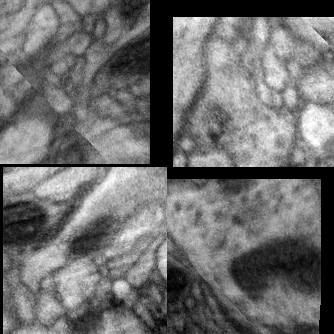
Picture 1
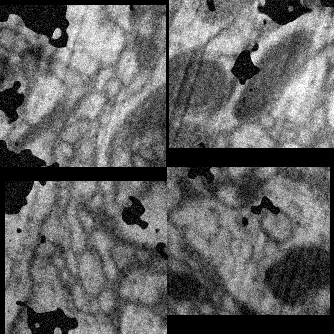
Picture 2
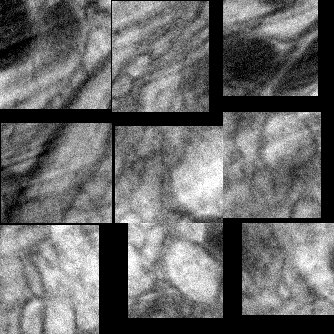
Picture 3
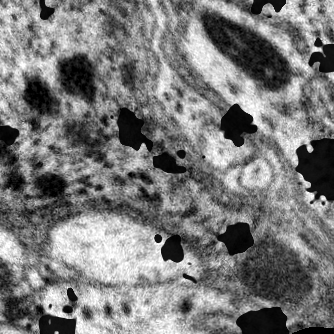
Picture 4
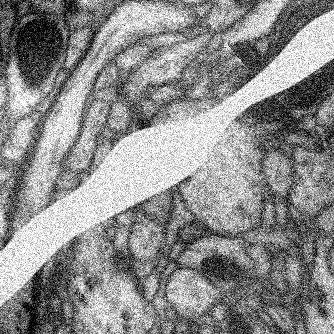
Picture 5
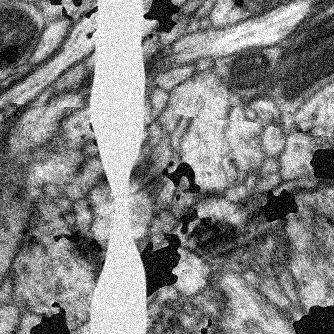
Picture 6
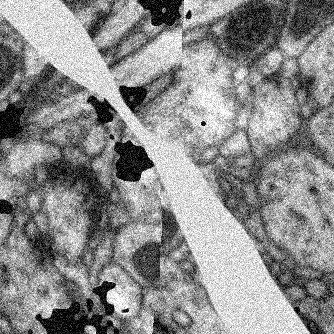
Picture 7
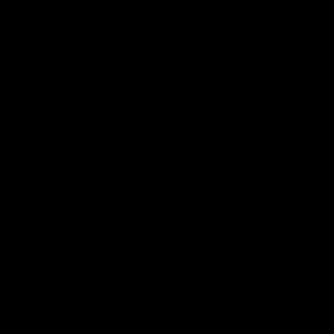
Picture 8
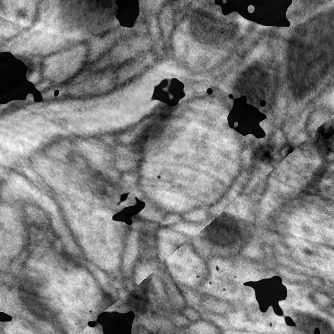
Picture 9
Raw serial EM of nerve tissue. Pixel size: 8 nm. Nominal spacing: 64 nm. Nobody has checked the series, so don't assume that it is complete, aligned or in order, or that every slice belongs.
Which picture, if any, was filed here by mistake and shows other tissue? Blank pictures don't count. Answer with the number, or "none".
4

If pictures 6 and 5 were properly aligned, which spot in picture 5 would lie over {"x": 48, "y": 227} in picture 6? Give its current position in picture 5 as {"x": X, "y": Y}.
{"x": 91, "y": 252}

